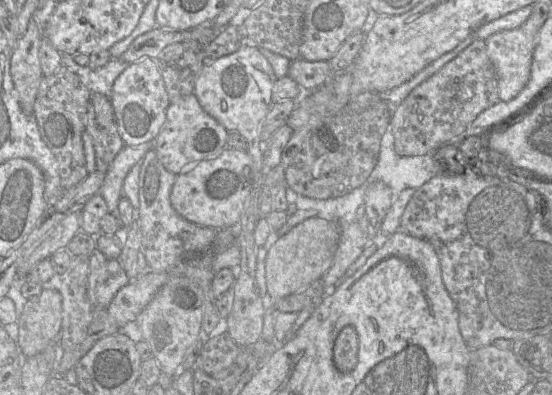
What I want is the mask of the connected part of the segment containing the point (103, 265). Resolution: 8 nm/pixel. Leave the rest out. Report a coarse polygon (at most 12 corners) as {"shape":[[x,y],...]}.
{"shape":[[97,248],[89,260],[89,300],[107,308],[131,280]]}

